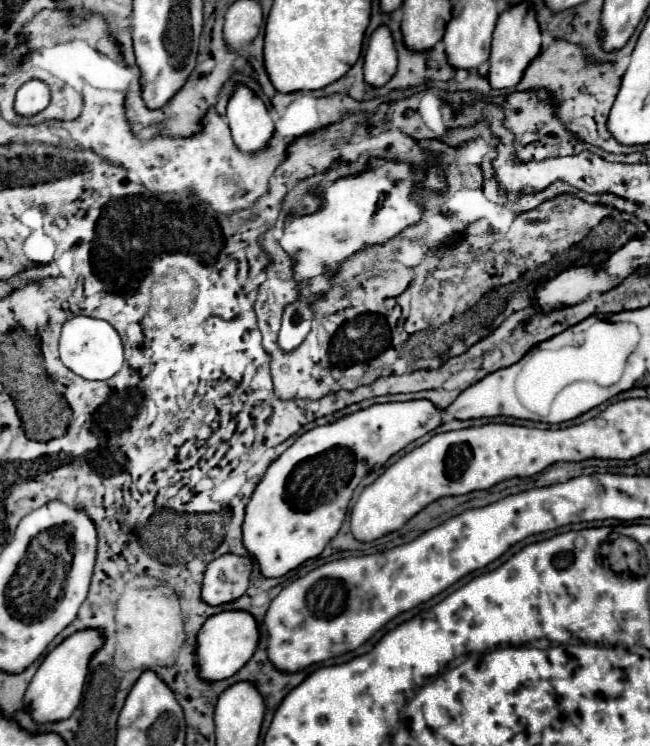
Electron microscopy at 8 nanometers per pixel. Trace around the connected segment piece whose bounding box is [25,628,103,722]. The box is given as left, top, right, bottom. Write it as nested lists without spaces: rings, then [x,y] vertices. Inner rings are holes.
[[[85,628],[83,632],[75,632],[69,638],[65,638],[55,650],[51,650],[45,656],[25,692],[25,704],[31,708],[31,716],[37,722],[65,720],[73,714],[81,700],[91,656],[99,648],[103,648],[103,632],[99,632],[99,628]]]

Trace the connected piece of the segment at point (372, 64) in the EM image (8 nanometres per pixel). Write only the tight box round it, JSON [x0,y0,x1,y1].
[365,24,397,86]

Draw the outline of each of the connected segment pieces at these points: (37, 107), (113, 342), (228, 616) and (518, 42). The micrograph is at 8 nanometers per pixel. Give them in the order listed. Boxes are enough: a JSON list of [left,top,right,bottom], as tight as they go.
[[15,80,49,116],[59,316,123,380],[197,610,259,680],[489,2,541,88]]

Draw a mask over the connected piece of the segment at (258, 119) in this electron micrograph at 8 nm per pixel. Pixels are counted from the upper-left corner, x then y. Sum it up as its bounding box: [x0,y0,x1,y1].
[227,82,273,152]

